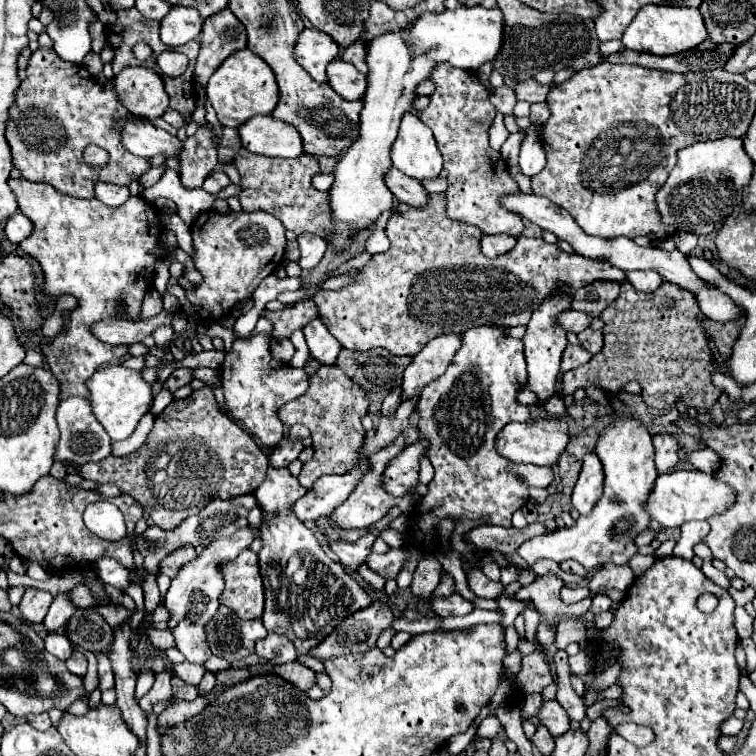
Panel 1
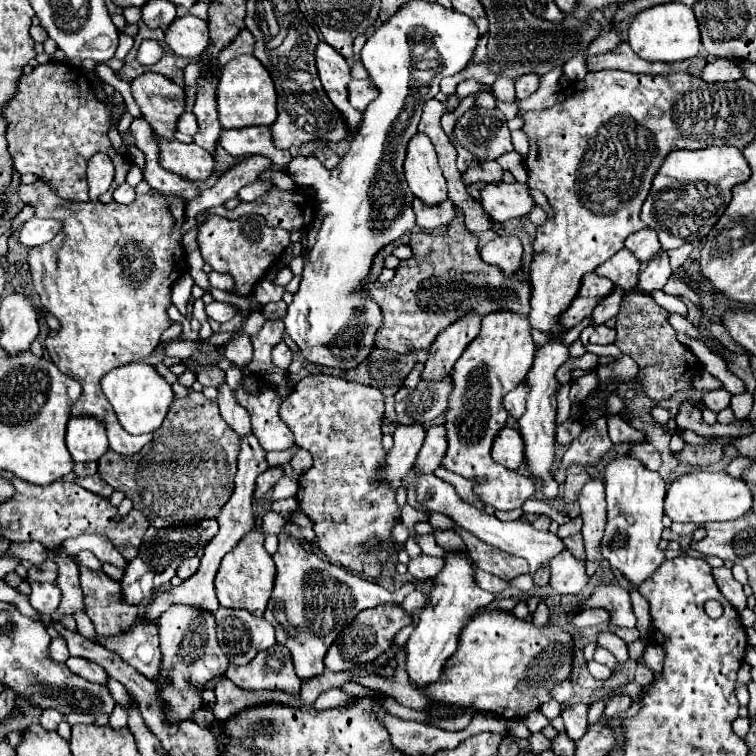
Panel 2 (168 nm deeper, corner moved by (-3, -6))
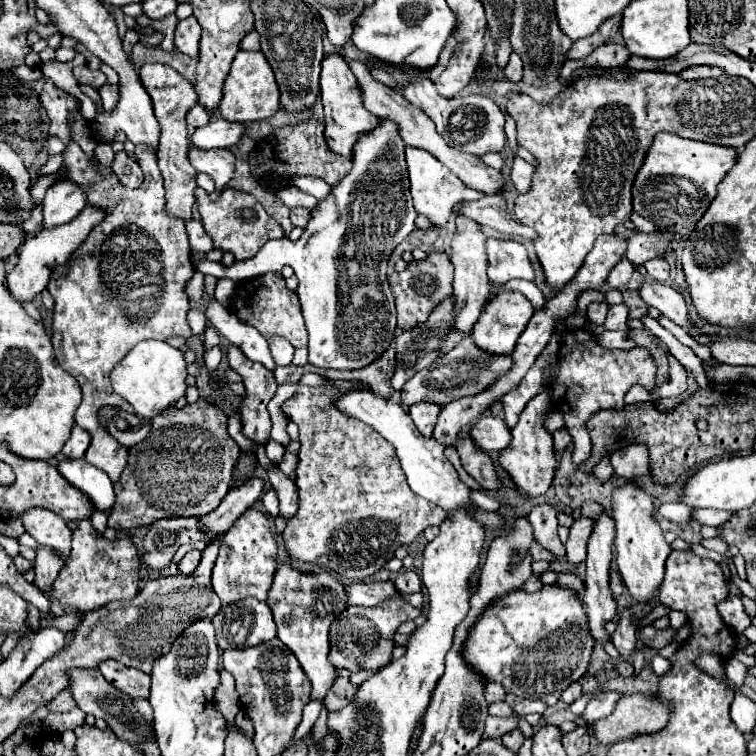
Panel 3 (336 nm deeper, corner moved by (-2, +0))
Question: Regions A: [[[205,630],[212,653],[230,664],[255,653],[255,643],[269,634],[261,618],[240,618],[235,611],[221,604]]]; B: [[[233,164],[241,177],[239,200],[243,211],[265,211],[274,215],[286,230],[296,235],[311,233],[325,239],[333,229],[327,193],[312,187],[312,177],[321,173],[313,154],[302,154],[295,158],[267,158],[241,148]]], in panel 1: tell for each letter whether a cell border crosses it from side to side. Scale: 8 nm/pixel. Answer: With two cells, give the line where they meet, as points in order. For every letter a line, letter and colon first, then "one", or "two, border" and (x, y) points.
A: one
B: one

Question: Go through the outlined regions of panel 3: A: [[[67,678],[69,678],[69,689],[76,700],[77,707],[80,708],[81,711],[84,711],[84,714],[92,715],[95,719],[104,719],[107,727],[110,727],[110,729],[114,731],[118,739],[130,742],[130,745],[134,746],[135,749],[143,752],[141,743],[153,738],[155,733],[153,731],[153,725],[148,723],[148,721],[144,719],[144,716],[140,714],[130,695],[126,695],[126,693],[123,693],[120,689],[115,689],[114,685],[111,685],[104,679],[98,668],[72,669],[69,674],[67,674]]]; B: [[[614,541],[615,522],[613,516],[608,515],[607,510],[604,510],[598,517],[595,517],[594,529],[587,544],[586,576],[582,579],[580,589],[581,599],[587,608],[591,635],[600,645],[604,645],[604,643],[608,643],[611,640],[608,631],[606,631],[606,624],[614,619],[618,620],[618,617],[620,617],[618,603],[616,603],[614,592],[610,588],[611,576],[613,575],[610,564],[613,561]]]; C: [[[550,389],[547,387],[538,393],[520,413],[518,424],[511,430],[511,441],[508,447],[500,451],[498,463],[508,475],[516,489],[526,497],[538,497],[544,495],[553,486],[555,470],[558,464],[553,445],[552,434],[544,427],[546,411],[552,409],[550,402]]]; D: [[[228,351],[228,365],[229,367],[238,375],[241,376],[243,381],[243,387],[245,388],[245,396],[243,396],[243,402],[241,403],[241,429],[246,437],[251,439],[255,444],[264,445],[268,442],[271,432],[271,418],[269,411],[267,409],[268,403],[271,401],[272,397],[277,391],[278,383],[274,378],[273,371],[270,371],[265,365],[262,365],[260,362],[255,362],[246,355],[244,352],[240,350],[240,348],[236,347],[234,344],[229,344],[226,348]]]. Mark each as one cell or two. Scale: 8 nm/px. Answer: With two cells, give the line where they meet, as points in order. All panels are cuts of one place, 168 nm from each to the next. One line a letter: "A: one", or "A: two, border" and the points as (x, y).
A: one
B: one
C: one
D: one

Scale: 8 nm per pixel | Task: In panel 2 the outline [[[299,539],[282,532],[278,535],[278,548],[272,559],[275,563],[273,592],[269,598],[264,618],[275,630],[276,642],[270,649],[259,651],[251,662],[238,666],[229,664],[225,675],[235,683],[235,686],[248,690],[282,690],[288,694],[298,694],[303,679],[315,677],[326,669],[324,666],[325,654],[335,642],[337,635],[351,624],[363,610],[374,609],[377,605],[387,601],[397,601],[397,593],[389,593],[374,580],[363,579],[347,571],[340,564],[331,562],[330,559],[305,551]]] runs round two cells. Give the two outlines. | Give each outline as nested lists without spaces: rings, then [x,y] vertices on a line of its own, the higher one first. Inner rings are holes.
[[[285,532],[278,535],[278,548],[272,556],[276,567],[273,592],[271,592],[264,612],[264,618],[274,628],[276,642],[287,647],[291,653],[295,672],[303,680],[323,673],[323,670],[326,669],[324,658],[327,650],[335,642],[337,635],[340,635],[348,624],[351,624],[351,620],[358,613],[363,610],[374,609],[377,605],[382,605],[387,601],[395,603],[397,593],[389,593],[387,589],[374,580],[358,577],[340,564],[335,564],[330,559],[316,555],[311,551],[305,551],[301,546],[299,539],[293,535]]]
[[[277,642],[270,649],[259,651],[246,665],[229,664],[225,675],[239,688],[279,689],[288,694],[298,694],[302,682],[295,672],[291,653]]]

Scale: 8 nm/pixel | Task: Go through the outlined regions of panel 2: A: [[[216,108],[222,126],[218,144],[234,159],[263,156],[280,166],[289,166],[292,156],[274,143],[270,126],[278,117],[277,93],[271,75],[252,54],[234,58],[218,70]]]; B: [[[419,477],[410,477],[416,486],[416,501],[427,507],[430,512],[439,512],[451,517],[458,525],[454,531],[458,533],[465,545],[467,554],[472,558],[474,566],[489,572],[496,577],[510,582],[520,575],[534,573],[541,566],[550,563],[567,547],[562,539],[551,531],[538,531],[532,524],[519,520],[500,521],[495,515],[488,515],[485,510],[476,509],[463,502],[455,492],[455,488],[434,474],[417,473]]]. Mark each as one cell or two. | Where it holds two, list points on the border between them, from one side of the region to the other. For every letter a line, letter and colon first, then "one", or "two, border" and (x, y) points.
A: two, border (269, 126), (251, 125), (241, 128), (222, 129)
B: two, border (458, 527), (462, 526), (500, 550), (520, 556), (528, 564), (531, 572)

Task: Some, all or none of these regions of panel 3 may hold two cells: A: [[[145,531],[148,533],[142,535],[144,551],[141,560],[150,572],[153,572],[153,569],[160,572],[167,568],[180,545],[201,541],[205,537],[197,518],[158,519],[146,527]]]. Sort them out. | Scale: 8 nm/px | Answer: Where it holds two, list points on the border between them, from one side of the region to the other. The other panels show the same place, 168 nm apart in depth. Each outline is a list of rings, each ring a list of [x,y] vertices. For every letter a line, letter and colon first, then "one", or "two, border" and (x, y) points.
A: one

